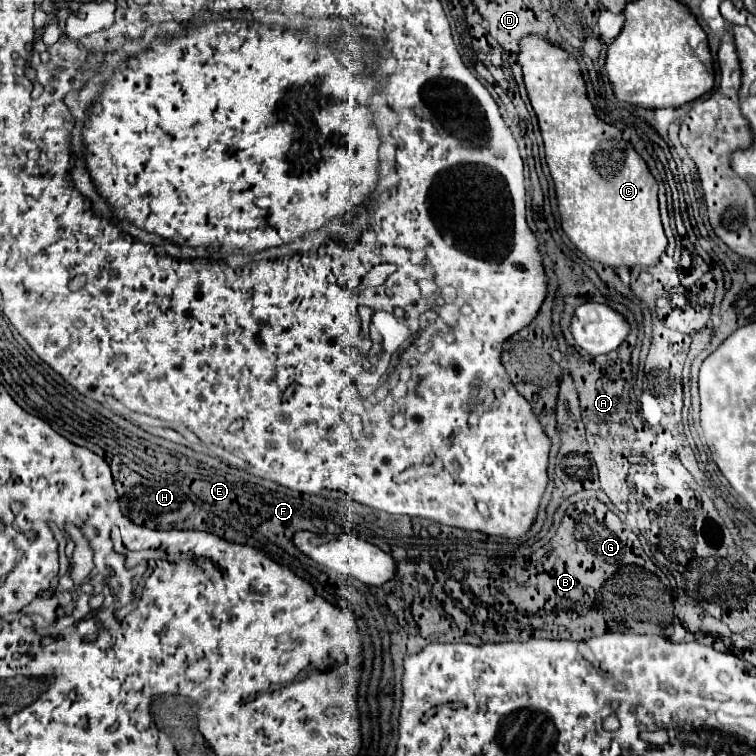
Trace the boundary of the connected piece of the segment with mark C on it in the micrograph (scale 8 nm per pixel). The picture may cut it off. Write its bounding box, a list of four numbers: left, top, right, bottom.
[519,37,668,269]

